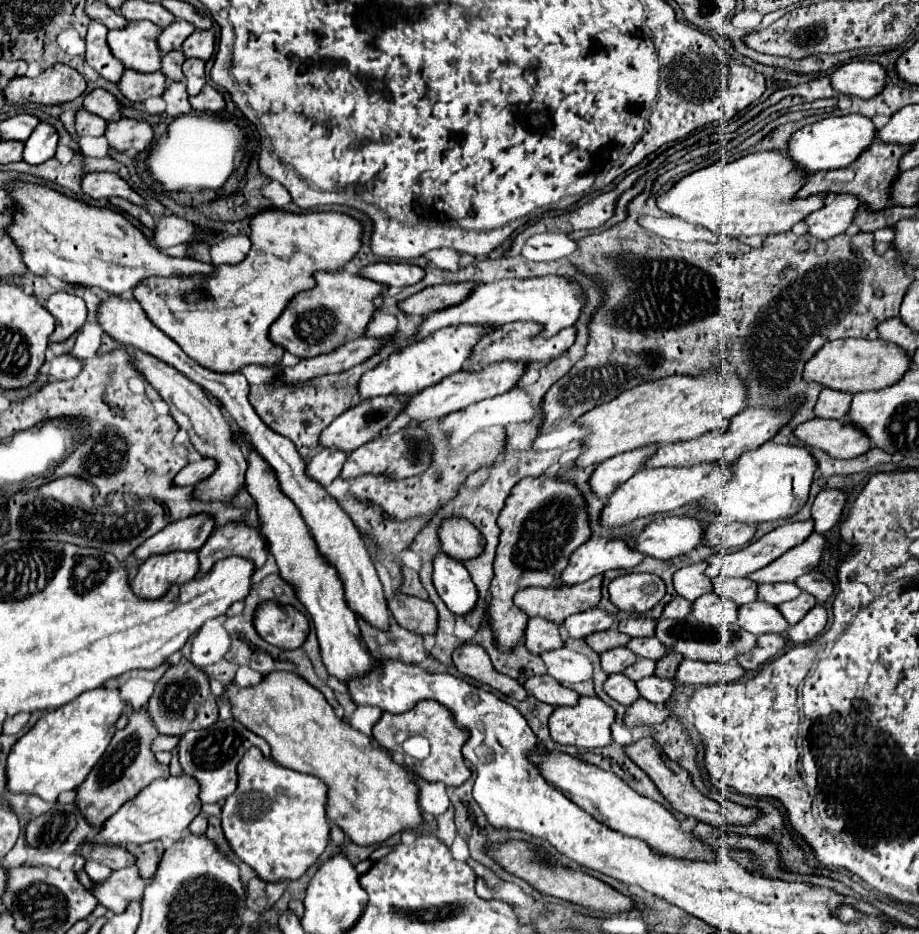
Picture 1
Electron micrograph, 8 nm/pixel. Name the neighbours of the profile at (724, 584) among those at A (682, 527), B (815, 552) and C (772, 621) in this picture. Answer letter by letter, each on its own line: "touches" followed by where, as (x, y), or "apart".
A: apart
B: touches (752, 580)
C: touches (748, 602)

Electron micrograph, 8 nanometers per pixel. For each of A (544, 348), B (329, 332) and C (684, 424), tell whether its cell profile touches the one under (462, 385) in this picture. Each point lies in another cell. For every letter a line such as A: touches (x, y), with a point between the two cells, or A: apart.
A: touches (496, 362)
B: apart
C: apart

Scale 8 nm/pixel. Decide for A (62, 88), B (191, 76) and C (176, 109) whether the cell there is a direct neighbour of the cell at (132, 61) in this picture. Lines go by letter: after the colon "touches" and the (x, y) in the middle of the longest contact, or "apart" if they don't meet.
A: apart
B: apart
C: apart

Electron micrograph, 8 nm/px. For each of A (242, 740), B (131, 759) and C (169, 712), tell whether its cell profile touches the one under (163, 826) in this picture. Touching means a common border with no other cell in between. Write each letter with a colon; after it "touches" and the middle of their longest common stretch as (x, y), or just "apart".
A: touches (198, 783)
B: touches (132, 798)
C: apart

